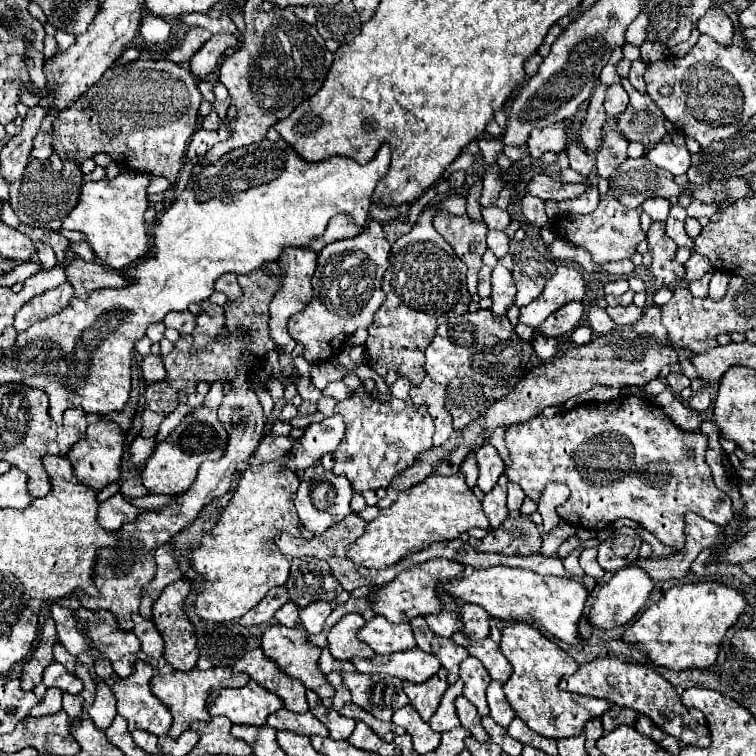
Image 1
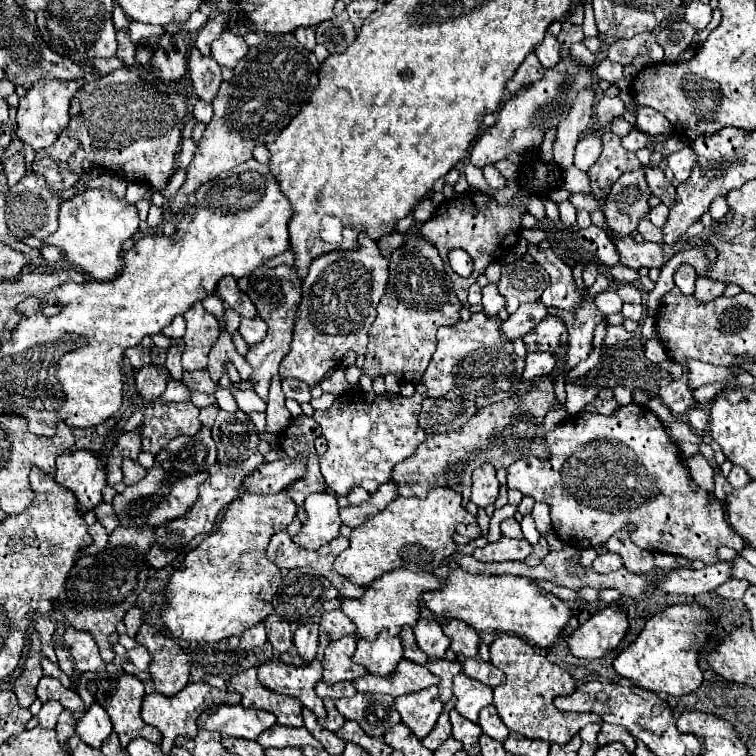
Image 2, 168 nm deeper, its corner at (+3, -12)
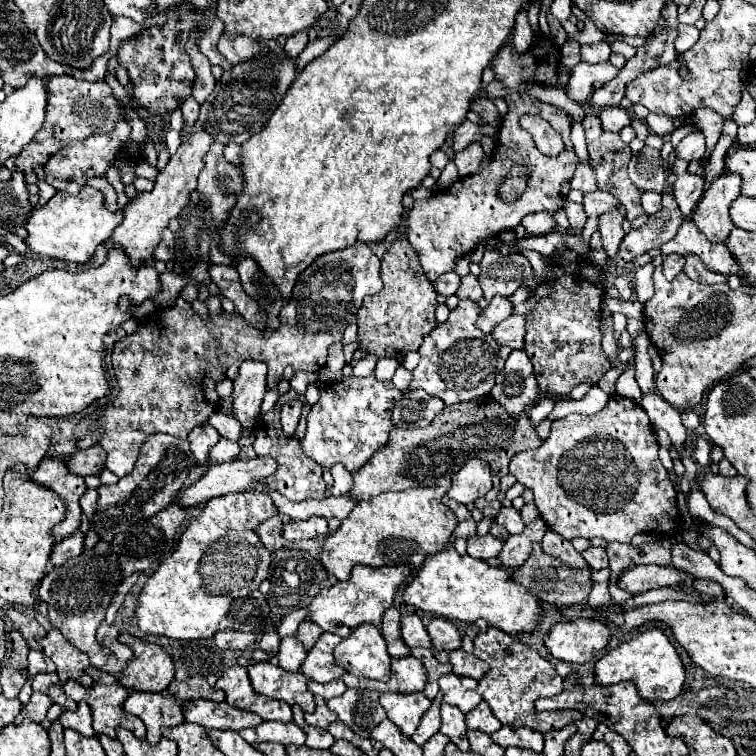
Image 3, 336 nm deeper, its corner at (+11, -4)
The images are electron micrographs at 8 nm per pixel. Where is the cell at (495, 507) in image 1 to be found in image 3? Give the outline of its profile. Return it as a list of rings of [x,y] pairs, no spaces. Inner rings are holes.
[[[502,506],[502,510],[496,514],[496,524],[504,526],[508,530],[508,534],[518,534],[520,530],[524,530],[524,522],[522,522],[518,510],[512,506],[510,508]]]

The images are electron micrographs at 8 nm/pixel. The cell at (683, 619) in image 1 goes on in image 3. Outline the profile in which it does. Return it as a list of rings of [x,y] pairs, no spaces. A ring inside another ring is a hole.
[[[648,628],[642,634],[638,634],[634,640],[624,642],[618,648],[610,650],[606,656],[602,656],[596,662],[594,672],[598,684],[616,684],[622,680],[636,682],[640,696],[644,696],[650,702],[658,698],[662,700],[676,698],[680,694],[680,682],[686,678],[684,664],[662,628]]]

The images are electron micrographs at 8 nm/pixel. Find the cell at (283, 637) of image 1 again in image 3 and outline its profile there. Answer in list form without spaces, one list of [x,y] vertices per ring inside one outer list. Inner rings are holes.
[[[254,662],[248,666],[248,676],[258,694],[298,704],[304,712],[314,712],[314,696],[308,690],[310,678],[304,672],[288,672],[272,662]]]

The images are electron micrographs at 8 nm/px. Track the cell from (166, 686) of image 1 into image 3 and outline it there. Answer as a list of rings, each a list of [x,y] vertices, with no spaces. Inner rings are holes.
[[[188,678],[186,682],[174,680],[164,692],[132,692],[128,696],[128,700],[124,702],[124,710],[128,714],[138,716],[144,722],[146,732],[148,732],[146,742],[152,746],[152,744],[158,744],[158,740],[162,738],[162,728],[164,726],[178,726],[178,724],[184,722],[182,704],[192,700],[192,698],[208,698],[208,700],[214,700],[214,702],[222,702],[226,696],[224,696],[224,692],[208,686],[208,682],[204,678]]]

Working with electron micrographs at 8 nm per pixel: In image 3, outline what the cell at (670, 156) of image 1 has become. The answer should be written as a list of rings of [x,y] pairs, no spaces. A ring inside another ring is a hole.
[[[694,132],[688,134],[686,138],[682,138],[682,142],[674,148],[676,158],[682,158],[686,162],[690,160],[700,160],[704,154],[704,134],[702,132]]]

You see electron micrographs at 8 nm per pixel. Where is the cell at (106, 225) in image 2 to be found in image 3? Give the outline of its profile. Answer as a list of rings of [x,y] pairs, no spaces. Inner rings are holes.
[[[84,186],[78,196],[56,192],[48,204],[36,208],[26,224],[28,246],[38,256],[50,256],[68,262],[90,262],[94,250],[106,242],[122,220],[122,212],[110,212],[104,206],[104,194],[92,186]]]

